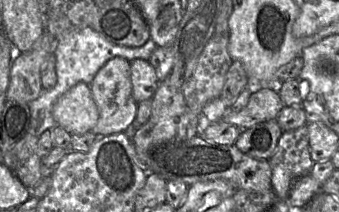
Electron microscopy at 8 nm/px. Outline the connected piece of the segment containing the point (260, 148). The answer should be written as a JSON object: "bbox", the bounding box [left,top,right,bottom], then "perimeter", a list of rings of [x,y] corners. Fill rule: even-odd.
{"bbox":[234,119,282,160],"perimeter":[[[272,119],[241,131],[234,146],[250,157],[269,160],[282,134],[276,119]]]}

